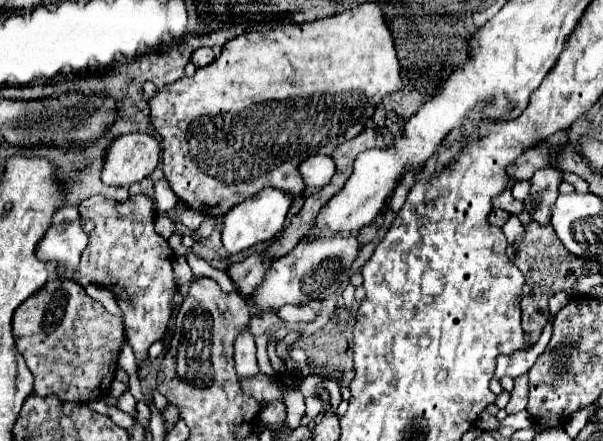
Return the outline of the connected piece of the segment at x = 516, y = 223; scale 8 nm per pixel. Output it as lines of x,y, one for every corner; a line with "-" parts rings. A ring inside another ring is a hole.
509,217
509,221
503,225
503,233
505,233
505,237
507,237
507,241
509,243
517,243
517,241
521,241
521,237
523,237
523,233
525,233
525,229
523,229
523,225
521,225
521,221
517,219
517,217

